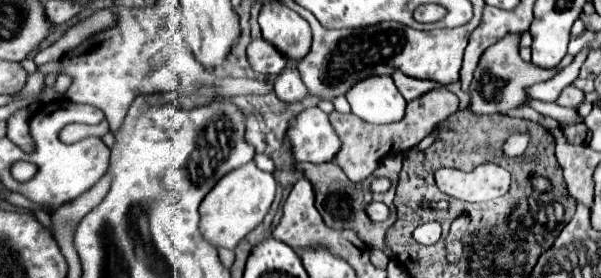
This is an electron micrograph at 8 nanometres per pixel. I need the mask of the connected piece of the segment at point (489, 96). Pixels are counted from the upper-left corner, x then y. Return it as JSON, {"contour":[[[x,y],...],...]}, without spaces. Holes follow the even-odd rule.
{"contour":[[[508,35],[504,39],[500,39],[498,43],[490,45],[484,55],[480,57],[480,63],[474,71],[474,79],[470,83],[470,109],[476,115],[490,115],[495,113],[506,113],[510,109],[518,109],[522,107],[530,95],[528,95],[528,87],[540,83],[540,81],[548,81],[552,79],[558,69],[542,69],[536,67],[534,63],[526,63],[522,61],[522,57],[518,55],[518,35]],[[482,95],[486,95],[486,99]]]}

